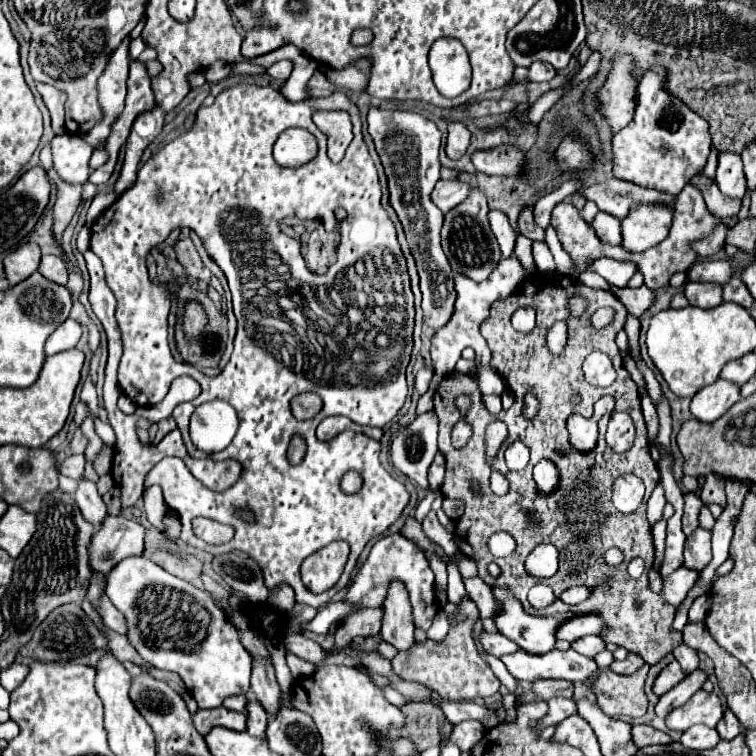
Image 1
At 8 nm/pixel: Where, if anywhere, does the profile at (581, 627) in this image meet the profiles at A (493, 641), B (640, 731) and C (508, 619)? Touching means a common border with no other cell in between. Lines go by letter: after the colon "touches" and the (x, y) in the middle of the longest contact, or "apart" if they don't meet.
A: apart
B: apart
C: touches (564, 623)

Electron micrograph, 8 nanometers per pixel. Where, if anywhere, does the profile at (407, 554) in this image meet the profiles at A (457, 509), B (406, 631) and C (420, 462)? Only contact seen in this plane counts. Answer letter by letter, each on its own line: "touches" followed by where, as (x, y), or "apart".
A: apart
B: touches (408, 596)
C: apart

